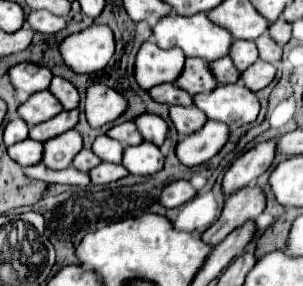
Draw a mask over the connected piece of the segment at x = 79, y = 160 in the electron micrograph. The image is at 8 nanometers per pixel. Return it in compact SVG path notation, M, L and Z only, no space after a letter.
M83 148L75 158L73 158L73 168L77 168L77 170L81 170L81 172L89 172L91 168L95 168L97 164L99 164L101 160L91 152L91 150L87 150L87 148Z

